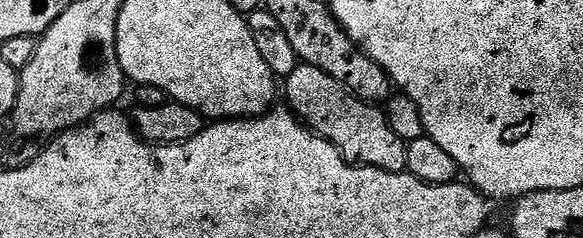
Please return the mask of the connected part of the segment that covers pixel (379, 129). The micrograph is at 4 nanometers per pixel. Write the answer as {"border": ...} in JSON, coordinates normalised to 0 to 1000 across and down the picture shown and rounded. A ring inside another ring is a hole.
{"border":[[[518,265],[511,273],[489,328],[489,357],[492,357],[494,424],[491,437],[499,471],[520,521],[530,529],[539,559],[547,559],[564,601],[571,601],[571,618],[578,618],[590,668],[602,693],[631,693],[642,710],[667,718],[669,727],[698,723],[698,597],[688,584],[688,567],[681,567],[681,550],[674,550],[674,534],[667,534],[662,471],[648,437],[609,408],[585,349],[578,349],[569,324],[557,315],[557,298],[535,273]]]}

